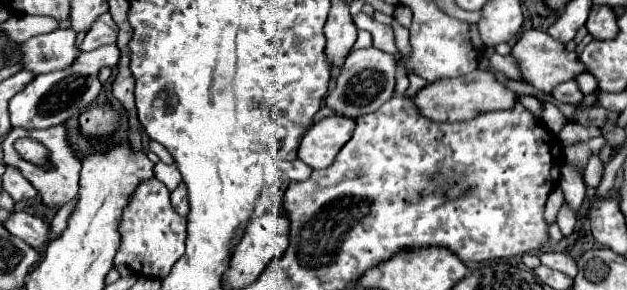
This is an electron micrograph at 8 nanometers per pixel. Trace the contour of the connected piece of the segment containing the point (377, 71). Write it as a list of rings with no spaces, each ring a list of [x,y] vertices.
[[[377,48],[353,50],[335,80],[333,92],[329,92],[329,96],[325,98],[325,104],[349,118],[359,118],[363,114],[375,112],[383,102],[387,102],[395,94],[395,70],[397,60],[387,52],[381,52]]]

